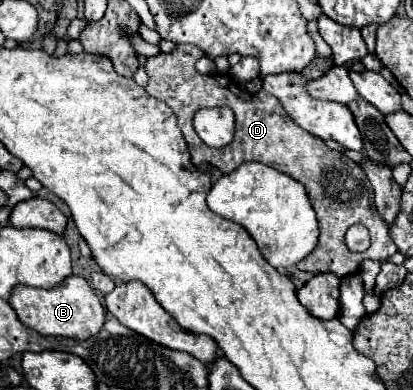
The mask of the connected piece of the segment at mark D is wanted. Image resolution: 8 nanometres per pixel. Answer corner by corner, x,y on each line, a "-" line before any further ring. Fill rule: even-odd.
177,44
173,52
161,52
157,56
147,58
145,62
145,72
149,76
149,84
145,86
145,90
153,98
165,102
179,118
179,128
189,146
191,162
195,166
209,162
217,166
223,174
233,172
233,168
245,162
261,162
267,166
275,166
279,172
285,172
287,176
301,182
307,190
313,210
317,212
321,234
317,248
301,264
297,264
299,270
307,270
313,274
331,272
341,278
347,274
355,274
365,258
385,260
387,256
395,254
397,246
393,244
385,222
377,216
377,208
373,204
373,190
369,188
369,180
361,166
349,160
345,154
327,148
321,138
293,124
293,120
289,120
287,112
281,108
281,102
275,96
269,96
269,92
261,90
259,94
249,94
223,74
199,74
195,62
203,56
205,52
201,52
197,46
-
221,106
231,108
235,114
235,138
223,148
211,148
197,136
193,128
193,116
201,108
-
353,224
365,224
371,234
371,246
363,254
345,250
343,236

